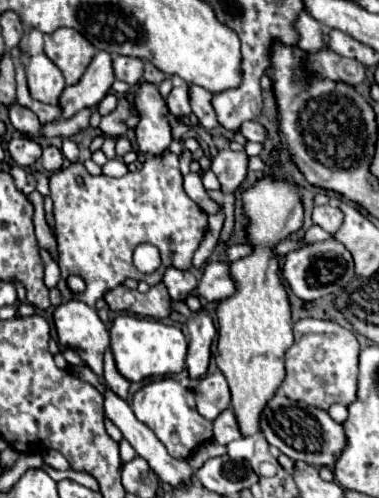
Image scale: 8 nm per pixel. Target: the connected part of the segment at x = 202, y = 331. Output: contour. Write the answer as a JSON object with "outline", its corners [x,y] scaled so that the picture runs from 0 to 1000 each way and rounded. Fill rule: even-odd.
{"outline":[[[451,600],[451,620],[493,637],[499,653],[499,709],[493,709],[493,745],[504,761],[530,761],[546,749],[551,721],[557,721],[557,689],[573,673],[562,641],[530,624],[509,629],[493,620],[488,608]]]}

